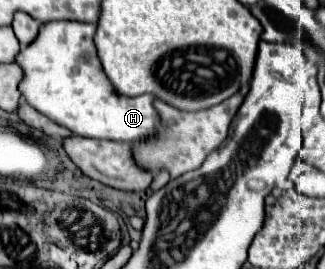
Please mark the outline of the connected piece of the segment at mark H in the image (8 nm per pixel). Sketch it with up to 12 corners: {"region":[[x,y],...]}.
{"region":[[50,22],[16,60],[24,100],[76,136],[160,132],[154,96],[112,90],[96,24]]}

